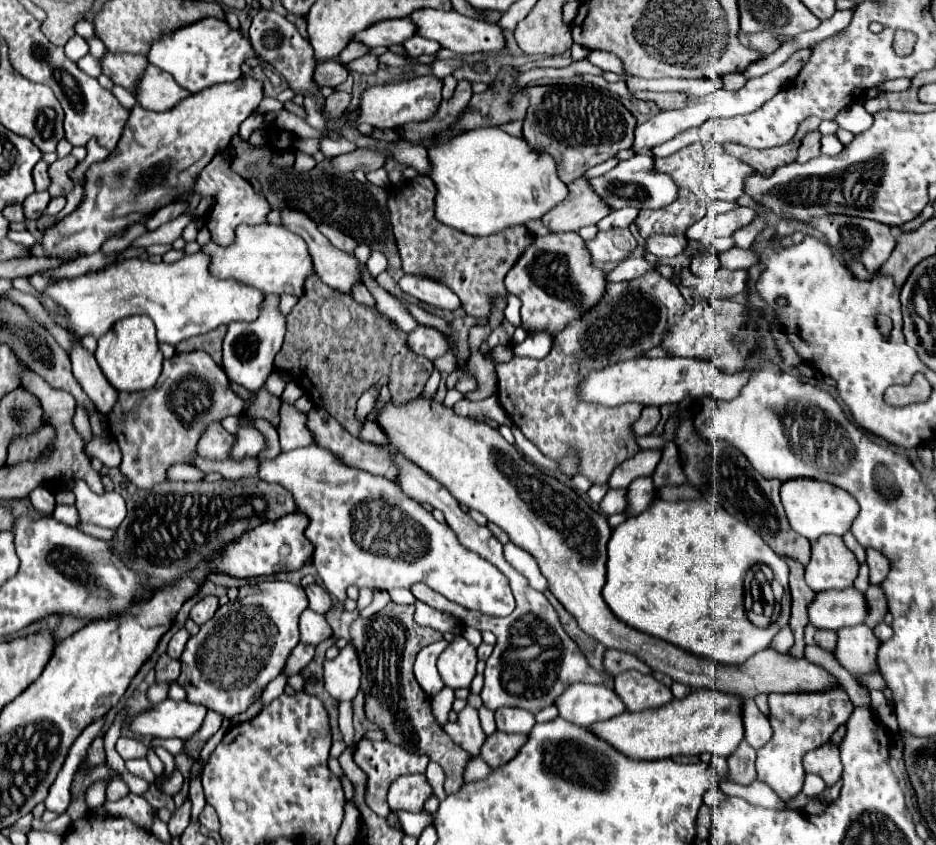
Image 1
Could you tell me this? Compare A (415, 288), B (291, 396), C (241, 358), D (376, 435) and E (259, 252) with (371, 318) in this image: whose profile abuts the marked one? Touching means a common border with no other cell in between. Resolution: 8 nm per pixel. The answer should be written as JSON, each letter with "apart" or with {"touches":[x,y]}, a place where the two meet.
{"A":"apart","B":{"touches":[297,384]},"C":{"touches":[282,344]},"D":{"touches":[361,430]},"E":{"touches":[304,283]}}

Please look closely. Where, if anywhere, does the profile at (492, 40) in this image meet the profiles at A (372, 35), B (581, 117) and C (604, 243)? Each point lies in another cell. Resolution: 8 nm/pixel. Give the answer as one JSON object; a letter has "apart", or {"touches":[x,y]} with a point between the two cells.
{"A":{"touches":[414,24]},"B":"apart","C":"apart"}

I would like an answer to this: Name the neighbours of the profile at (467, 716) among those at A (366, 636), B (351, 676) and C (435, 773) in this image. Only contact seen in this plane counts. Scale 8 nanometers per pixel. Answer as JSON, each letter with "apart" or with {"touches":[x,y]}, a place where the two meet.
{"A":{"touches":[457,742]},"B":"apart","C":"apart"}

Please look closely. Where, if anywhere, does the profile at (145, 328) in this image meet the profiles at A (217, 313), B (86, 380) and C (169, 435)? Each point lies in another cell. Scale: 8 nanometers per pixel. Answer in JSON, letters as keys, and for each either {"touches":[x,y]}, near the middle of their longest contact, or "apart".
{"A":{"touches":[132,315]},"B":{"touches":[104,374]},"C":{"touches":[149,388]}}

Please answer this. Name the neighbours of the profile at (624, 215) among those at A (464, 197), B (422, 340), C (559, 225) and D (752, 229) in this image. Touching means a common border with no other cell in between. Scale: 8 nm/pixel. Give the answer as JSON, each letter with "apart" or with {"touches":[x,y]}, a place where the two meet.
{"A":"apart","B":"apart","C":{"touches":[604,217]},"D":"apart"}

